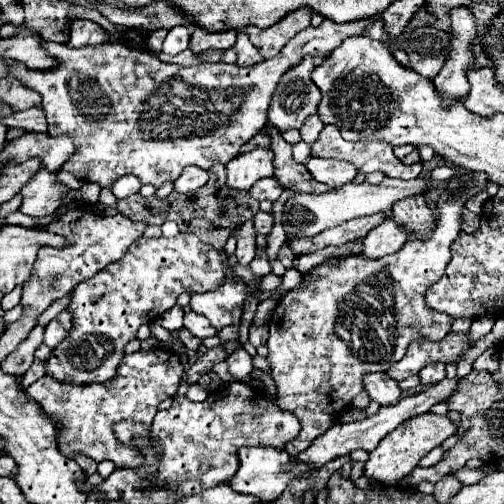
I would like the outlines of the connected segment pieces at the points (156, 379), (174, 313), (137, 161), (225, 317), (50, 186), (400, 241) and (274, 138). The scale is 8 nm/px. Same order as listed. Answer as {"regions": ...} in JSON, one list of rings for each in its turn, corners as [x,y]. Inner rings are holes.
{"regions":[[[[153,349],[153,351],[137,351],[125,355],[121,365],[117,367],[115,379],[105,383],[91,383],[91,385],[71,385],[59,383],[51,377],[41,377],[33,385],[25,389],[29,397],[33,397],[43,411],[61,421],[61,429],[57,431],[57,449],[65,457],[73,455],[87,455],[93,461],[113,461],[117,467],[135,469],[143,461],[143,455],[137,449],[127,449],[115,439],[113,425],[123,419],[135,419],[145,425],[151,425],[157,407],[163,399],[175,397],[179,381],[183,377],[183,365],[175,351],[171,349]]],[[[175,305],[173,309],[165,311],[157,321],[159,321],[159,325],[165,327],[167,331],[177,331],[177,329],[183,327],[183,315],[185,315],[183,309],[181,309],[179,305]]],[[[325,19],[319,27],[307,27],[297,33],[279,55],[255,67],[237,67],[227,63],[199,63],[191,67],[167,65],[159,61],[157,55],[143,49],[131,49],[125,43],[103,43],[97,47],[87,45],[79,49],[71,49],[61,43],[43,43],[43,47],[59,61],[55,69],[29,71],[25,65],[13,61],[9,65],[9,75],[21,77],[29,89],[41,93],[43,109],[49,121],[49,135],[69,135],[73,139],[75,153],[63,163],[61,169],[101,187],[111,187],[119,177],[129,173],[133,173],[141,183],[161,187],[165,181],[175,181],[187,165],[195,165],[205,171],[217,163],[227,165],[239,155],[241,145],[263,131],[271,97],[285,71],[299,65],[305,55],[315,59],[327,57],[335,47],[341,45],[343,39],[351,35],[365,35],[371,23],[375,23],[375,19],[361,19],[341,25]]],[[[225,277],[221,289],[209,293],[193,293],[191,309],[205,315],[219,331],[229,325],[240,325],[237,320],[239,304],[245,303],[245,283],[237,277]]],[[[39,169],[21,189],[21,213],[29,217],[45,217],[51,215],[61,199],[67,195],[67,189],[57,183],[57,173],[49,173],[47,169]]],[[[389,217],[363,239],[363,249],[359,255],[365,259],[381,259],[385,255],[399,251],[405,245],[405,241],[407,241],[405,229],[399,227]]],[[[267,125],[265,133],[271,135],[269,149],[275,155],[275,173],[273,177],[283,185],[283,189],[291,189],[293,193],[327,193],[329,187],[315,181],[313,175],[305,169],[305,165],[299,165],[293,161],[291,145],[281,137],[281,133]]]]}

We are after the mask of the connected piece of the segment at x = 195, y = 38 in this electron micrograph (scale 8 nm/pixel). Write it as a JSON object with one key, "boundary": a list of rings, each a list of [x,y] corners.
{"boundary":[[[195,27],[193,35],[191,35],[191,45],[189,49],[193,53],[203,53],[207,49],[229,49],[233,47],[237,41],[237,31],[225,31],[225,33],[207,33],[201,27]]]}

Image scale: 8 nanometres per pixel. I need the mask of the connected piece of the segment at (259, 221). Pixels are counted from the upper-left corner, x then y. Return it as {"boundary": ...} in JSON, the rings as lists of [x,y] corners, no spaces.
{"boundary":[[[259,211],[259,213],[255,215],[253,223],[255,223],[255,231],[257,231],[257,233],[267,235],[267,233],[273,229],[273,215],[271,215],[271,213],[263,213],[263,211]]]}

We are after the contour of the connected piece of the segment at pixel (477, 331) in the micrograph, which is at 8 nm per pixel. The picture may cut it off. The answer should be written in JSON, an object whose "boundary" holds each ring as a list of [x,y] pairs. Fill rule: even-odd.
{"boundary":[[[479,317],[479,319],[473,321],[473,325],[471,325],[471,341],[473,341],[473,345],[477,343],[479,337],[483,337],[483,335],[487,335],[491,331],[493,323],[495,323],[493,317]]]}

